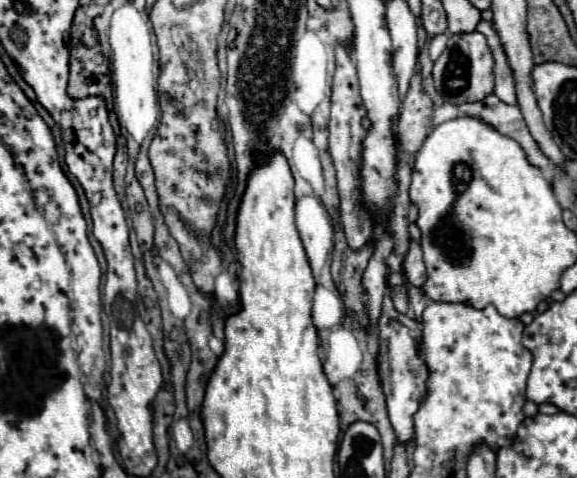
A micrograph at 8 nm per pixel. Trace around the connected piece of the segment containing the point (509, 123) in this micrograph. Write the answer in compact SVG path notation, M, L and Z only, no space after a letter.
M487 95L481 101L473 101L473 103L461 103L457 105L457 111L461 115L471 115L471 117L479 117L483 121L487 121L489 125L493 125L495 129L499 129L501 133L509 135L511 139L515 139L527 153L529 163L537 165L537 167L547 167L551 161L539 151L535 139L531 137L527 123L523 119L523 113L517 105L507 105L503 103L497 95Z

